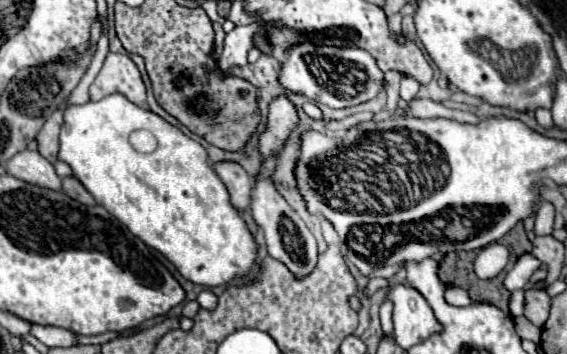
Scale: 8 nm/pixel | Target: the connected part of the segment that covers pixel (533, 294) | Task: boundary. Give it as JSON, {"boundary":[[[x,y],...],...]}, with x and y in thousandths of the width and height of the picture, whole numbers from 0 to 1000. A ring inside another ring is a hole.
{"boundary":[[[931,816],[928,822],[928,867],[924,890],[945,918],[956,924],[970,890],[970,833],[959,816]]]}

